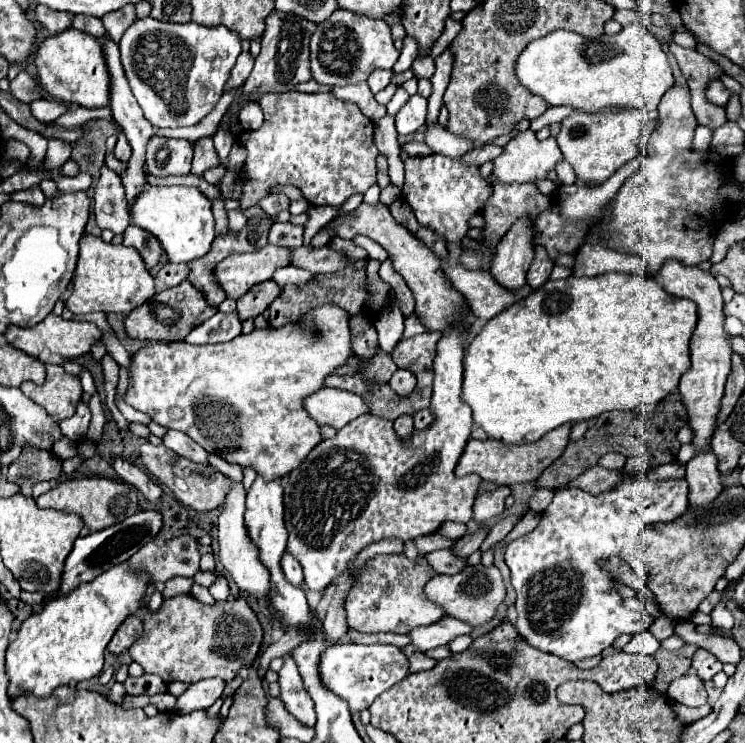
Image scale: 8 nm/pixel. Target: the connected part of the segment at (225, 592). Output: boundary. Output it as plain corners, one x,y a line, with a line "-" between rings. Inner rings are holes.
214,572
214,576
216,576
216,580
214,580
214,584
210,586
210,594
212,594
216,600
228,600
230,588
228,588
226,578
224,578
222,574
218,574
218,572

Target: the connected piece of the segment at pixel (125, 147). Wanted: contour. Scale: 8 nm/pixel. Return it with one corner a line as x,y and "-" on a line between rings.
124,134
118,136
118,144
116,144
114,154
116,154
116,158
122,160
122,162
128,162
128,160
130,160
130,144
126,142
126,136
124,136

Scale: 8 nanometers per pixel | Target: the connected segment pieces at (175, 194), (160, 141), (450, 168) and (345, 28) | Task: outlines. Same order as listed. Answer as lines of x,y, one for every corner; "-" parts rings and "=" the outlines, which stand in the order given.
146,186
130,206
132,224
152,232
166,250
168,262
190,262
202,258
214,240
212,202
196,188
186,186
=
152,136
146,148
146,168
154,176
188,174
194,148
188,140
=
430,154
404,160
404,198
412,206
420,226
434,230
440,236
446,236
446,246
450,262
458,264
462,254
462,240
468,236
470,218
482,212
486,200
492,196
492,184
486,178
480,178
478,166
462,166
458,160
=
338,8
334,10
334,14
330,14
330,18
326,18
326,22
320,22
316,26
316,32
310,36
310,56
312,56
312,78
318,84
346,86
346,84
358,84
366,80
376,68
392,68
400,52
394,48
390,26
384,20
372,20
372,18
366,18
364,14
354,14
350,10

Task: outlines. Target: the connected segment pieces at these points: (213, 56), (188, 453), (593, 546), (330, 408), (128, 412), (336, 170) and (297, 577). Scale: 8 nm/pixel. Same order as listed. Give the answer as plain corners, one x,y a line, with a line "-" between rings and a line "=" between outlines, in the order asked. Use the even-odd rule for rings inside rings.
138,18
126,34
122,34
120,42
122,66
128,78
128,84
144,110
146,120
158,128
176,128
176,126
192,126
198,124
206,114
212,112
220,96
224,94
226,82
236,66
236,60
242,52
240,34
230,32
226,26
202,26
196,22
160,22
154,18
=
170,430
164,436
164,446
172,448
176,454
180,454
180,456
192,460
192,462
208,462
206,450
202,450
202,446
198,446
194,440
190,440
184,432
=
638,476
600,496
574,486
558,488
536,530
510,542
504,554
516,590
518,632
534,648
576,662
600,654
620,634
647,630
653,617
622,606
622,596
612,586
616,578
602,570
598,560
618,556
623,550
630,550
634,557
644,554
640,538
645,527
678,518
686,506
684,478
650,482
=
326,386
310,394
304,400
304,408
318,424
330,424
336,430
368,412
360,396
338,388
326,388
=
116,394
116,406
120,408
120,412
124,414
124,418
128,420
128,422
140,422
140,424
144,424
144,426
148,426
152,420
148,418
148,414
142,414
142,412
138,412
138,410
134,410
132,406
128,406
126,402
124,402
124,396
118,396
=
296,90
286,94
264,94
258,104
264,112
264,124
258,130
244,130
238,134
238,142
248,150
248,158
244,162
246,180
238,200
240,212
248,210
250,206
258,206
272,188
282,184
298,186
316,206
342,206
352,194
366,192
376,182
376,158
380,152
372,142
374,122
366,118
356,104
342,102
332,92
302,94
=
284,554
282,556
282,572
284,572
284,578
292,584
292,586
304,586
304,580
302,580
302,566
298,564
298,560
290,554

